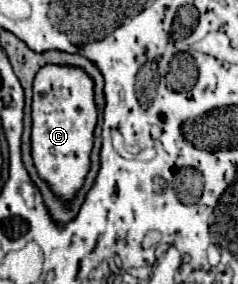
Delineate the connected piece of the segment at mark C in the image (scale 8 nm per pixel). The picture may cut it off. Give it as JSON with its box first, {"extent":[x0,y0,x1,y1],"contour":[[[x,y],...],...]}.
{"extent":[32,64,96,204],"contour":[[[46,64],[38,70],[32,86],[32,160],[38,176],[60,202],[72,204],[86,180],[96,122],[94,80],[82,68]]]}

